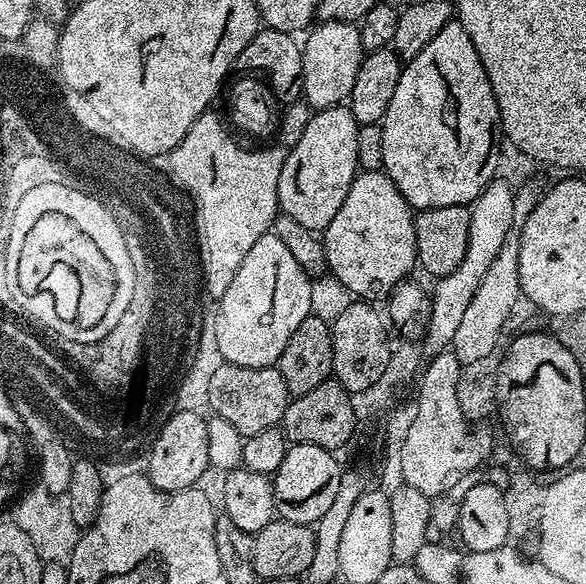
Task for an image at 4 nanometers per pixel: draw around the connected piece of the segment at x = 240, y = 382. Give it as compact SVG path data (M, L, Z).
M223 361L212 368L209 377L209 399L207 407L218 418L229 421L237 433L244 437L261 433L261 429L279 427L289 402L285 377L281 377L278 366L242 367Z

